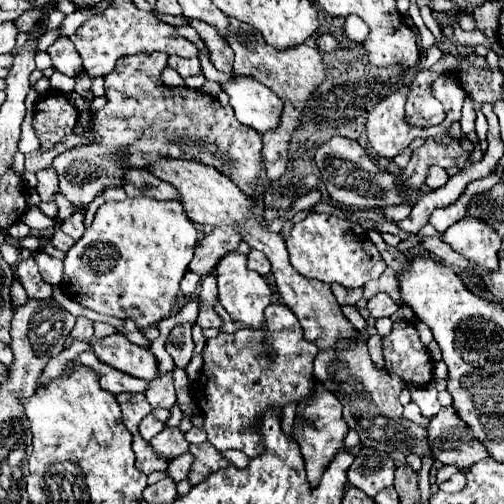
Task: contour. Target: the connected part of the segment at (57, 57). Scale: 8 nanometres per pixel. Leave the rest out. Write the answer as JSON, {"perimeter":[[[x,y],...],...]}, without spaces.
{"perimeter":[[[67,36],[57,38],[49,48],[47,48],[53,66],[65,74],[65,76],[75,76],[81,70],[81,58],[73,46],[73,42]]]}

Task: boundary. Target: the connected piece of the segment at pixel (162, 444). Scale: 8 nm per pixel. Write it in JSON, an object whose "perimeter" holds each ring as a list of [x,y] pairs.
{"perimeter":[[[165,428],[151,440],[151,446],[155,448],[155,452],[161,452],[163,456],[169,456],[169,458],[189,452],[189,442],[185,440],[179,428]]]}

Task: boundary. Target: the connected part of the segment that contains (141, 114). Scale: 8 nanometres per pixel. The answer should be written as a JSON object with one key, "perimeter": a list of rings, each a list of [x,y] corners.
{"perimeter":[[[165,52],[131,54],[117,60],[113,72],[105,76],[107,104],[95,114],[95,138],[87,146],[75,146],[53,160],[59,172],[61,194],[79,208],[93,202],[95,196],[107,188],[123,186],[127,170],[149,168],[161,158],[181,158],[207,164],[229,176],[239,190],[257,198],[269,192],[283,192],[291,188],[289,178],[273,180],[261,188],[257,180],[263,174],[261,136],[253,128],[245,128],[235,116],[231,106],[221,106],[217,98],[201,90],[169,88],[161,82],[161,72],[167,66]]]}

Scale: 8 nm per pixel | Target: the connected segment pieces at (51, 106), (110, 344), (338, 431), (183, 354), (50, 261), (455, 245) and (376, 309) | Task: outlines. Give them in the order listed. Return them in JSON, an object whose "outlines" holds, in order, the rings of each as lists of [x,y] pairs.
{"outlines":[[[[49,92],[35,102],[33,128],[41,140],[41,148],[53,148],[63,136],[71,134],[77,120],[79,112],[63,92]]],[[[113,334],[113,336],[97,340],[93,344],[93,352],[101,362],[105,362],[129,376],[153,380],[159,374],[153,352],[131,344],[123,334]]],[[[317,382],[313,402],[307,400],[305,404],[299,404],[297,414],[299,416],[297,416],[297,422],[293,426],[293,438],[297,440],[299,450],[303,454],[307,480],[311,486],[317,486],[323,472],[331,464],[331,460],[337,456],[337,452],[341,452],[345,448],[343,440],[345,440],[349,428],[347,428],[343,414],[341,414],[341,402],[331,392],[327,392],[327,388],[321,382]]],[[[181,324],[181,326],[173,328],[165,342],[167,352],[173,356],[175,366],[179,366],[179,368],[185,368],[193,356],[193,340],[191,340],[189,328],[191,328],[191,324]]],[[[37,252],[35,262],[37,262],[37,266],[41,270],[41,276],[43,276],[43,280],[47,284],[57,286],[63,280],[63,260],[53,258],[53,256],[45,254],[45,252]]],[[[461,218],[447,228],[441,240],[445,240],[455,252],[463,254],[471,262],[471,268],[465,268],[465,274],[477,288],[485,284],[485,272],[499,270],[497,252],[501,248],[501,238],[485,222],[477,218]]],[[[379,292],[377,296],[373,296],[369,302],[367,302],[367,310],[373,318],[383,318],[383,316],[391,316],[393,312],[399,310],[399,306],[391,300],[389,294],[385,292]]]]}

